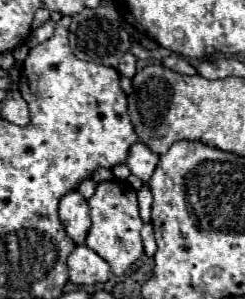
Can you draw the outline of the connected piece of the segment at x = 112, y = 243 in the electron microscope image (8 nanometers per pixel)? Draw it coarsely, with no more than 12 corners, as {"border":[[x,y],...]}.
{"border":[[97,183],[85,243],[123,275],[143,255],[137,193]]}

